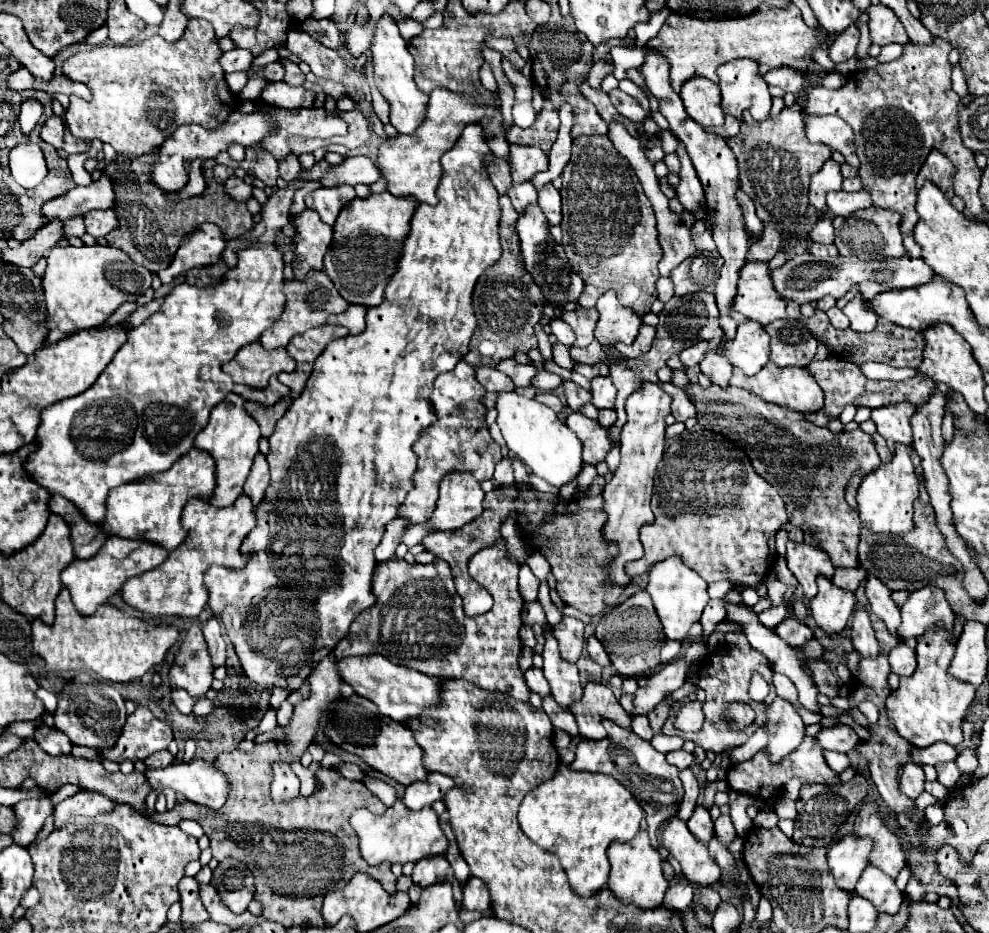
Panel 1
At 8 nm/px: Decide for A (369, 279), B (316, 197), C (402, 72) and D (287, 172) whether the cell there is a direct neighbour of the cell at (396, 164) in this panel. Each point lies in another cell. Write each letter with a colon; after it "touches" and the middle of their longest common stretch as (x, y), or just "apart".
A: touches (402, 195)
B: apart
C: touches (420, 121)
D: apart

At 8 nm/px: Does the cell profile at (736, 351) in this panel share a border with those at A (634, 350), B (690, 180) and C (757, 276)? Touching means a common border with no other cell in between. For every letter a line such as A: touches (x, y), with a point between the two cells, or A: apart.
A: apart
B: apart
C: touches (755, 321)

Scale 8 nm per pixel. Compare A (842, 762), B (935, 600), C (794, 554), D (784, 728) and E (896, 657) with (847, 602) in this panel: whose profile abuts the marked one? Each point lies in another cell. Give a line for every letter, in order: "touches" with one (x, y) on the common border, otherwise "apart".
A: apart
B: apart
C: touches (816, 584)
D: apart
E: apart

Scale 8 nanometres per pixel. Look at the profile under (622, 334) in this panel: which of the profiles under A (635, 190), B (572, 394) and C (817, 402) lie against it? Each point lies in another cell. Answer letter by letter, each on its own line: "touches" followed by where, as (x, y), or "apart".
A: touches (619, 301)
B: apart
C: apart

